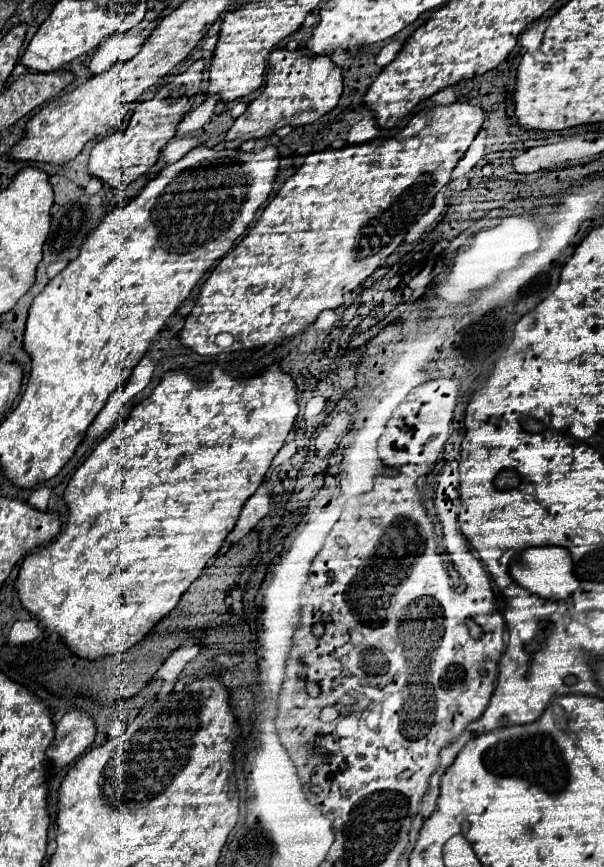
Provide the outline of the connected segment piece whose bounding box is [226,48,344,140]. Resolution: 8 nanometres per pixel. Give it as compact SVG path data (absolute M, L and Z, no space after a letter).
M276 48L270 54L262 94L248 104L246 112L240 118L236 118L236 122L226 134L226 140L234 140L240 136L260 138L270 136L270 132L282 128L284 124L304 126L308 122L316 122L338 104L344 82L342 74L344 70L336 66L330 56L306 56L300 48L298 50Z

